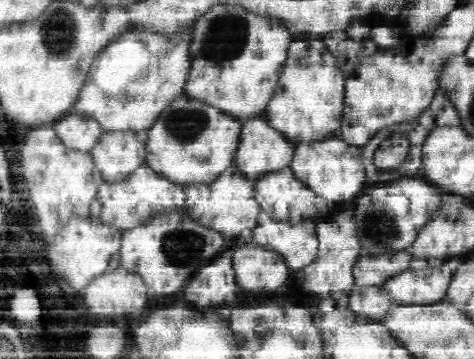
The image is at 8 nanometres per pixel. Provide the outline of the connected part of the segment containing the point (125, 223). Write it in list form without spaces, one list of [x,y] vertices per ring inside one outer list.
[[[146,162],[142,163],[136,171],[132,171],[120,182],[104,182],[100,185],[96,197],[90,203],[91,217],[95,217],[108,225],[126,230],[149,221],[153,214],[168,213],[168,210],[184,210],[186,194],[184,185],[162,177]]]

